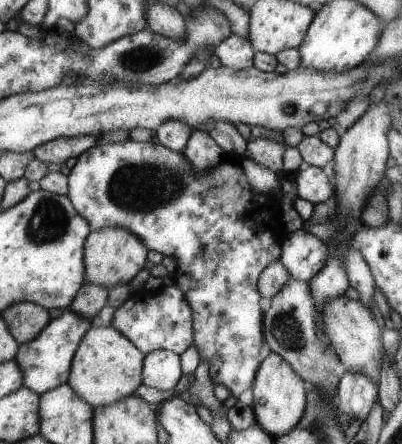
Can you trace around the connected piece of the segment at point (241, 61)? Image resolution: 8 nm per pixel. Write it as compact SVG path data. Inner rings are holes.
M235 34L224 38L212 49L212 54L221 62L221 66L235 70L252 67L254 53L248 41L237 37Z

